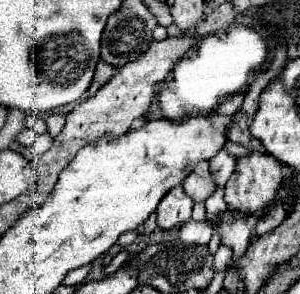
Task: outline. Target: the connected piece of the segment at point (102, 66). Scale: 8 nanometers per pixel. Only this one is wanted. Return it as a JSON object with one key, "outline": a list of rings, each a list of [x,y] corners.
{"outline":[[[99,60],[97,64],[97,70],[95,70],[95,78],[93,78],[93,84],[91,88],[87,90],[87,96],[93,96],[101,86],[105,86],[105,82],[111,80],[111,76],[117,74],[117,68],[111,68],[109,64],[105,64],[103,60]]]}

